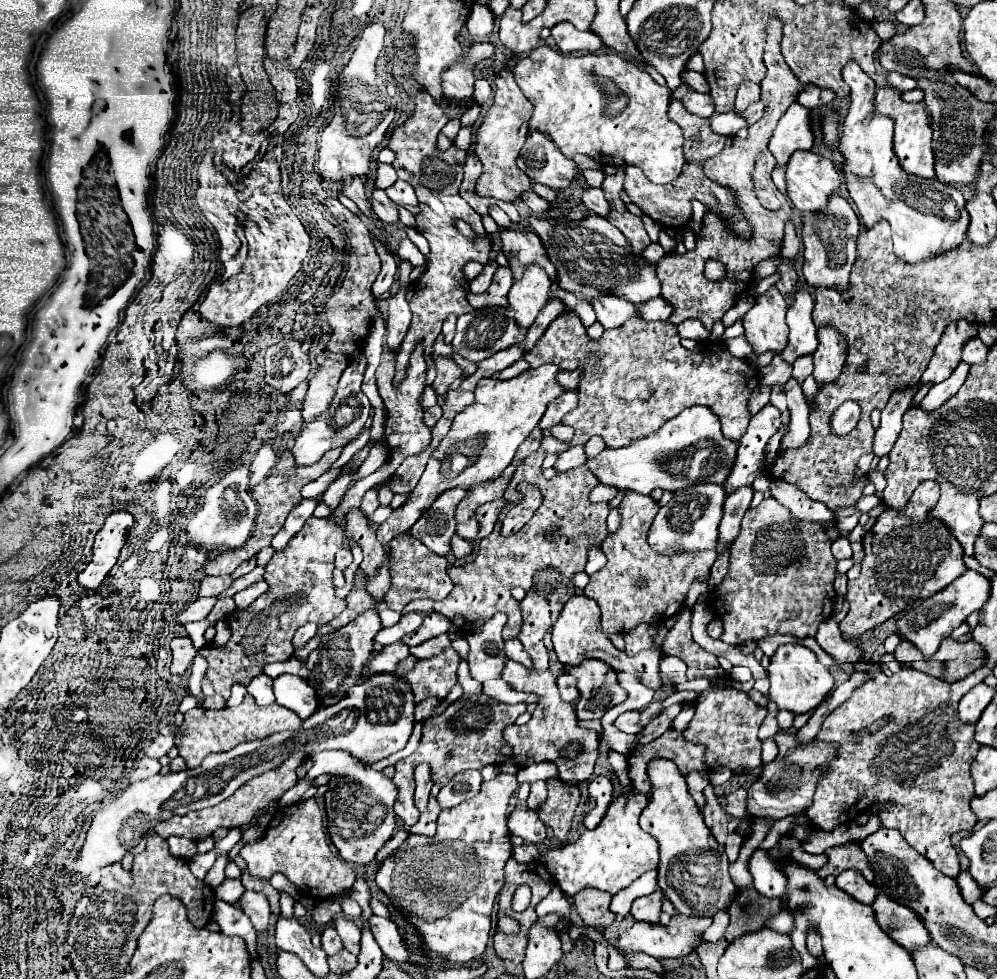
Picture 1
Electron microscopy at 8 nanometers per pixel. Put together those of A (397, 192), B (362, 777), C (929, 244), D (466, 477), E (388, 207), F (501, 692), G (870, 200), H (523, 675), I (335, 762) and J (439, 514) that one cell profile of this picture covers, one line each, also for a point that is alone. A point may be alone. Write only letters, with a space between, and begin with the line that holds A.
A
B I
C G
D
E
F
H
J

